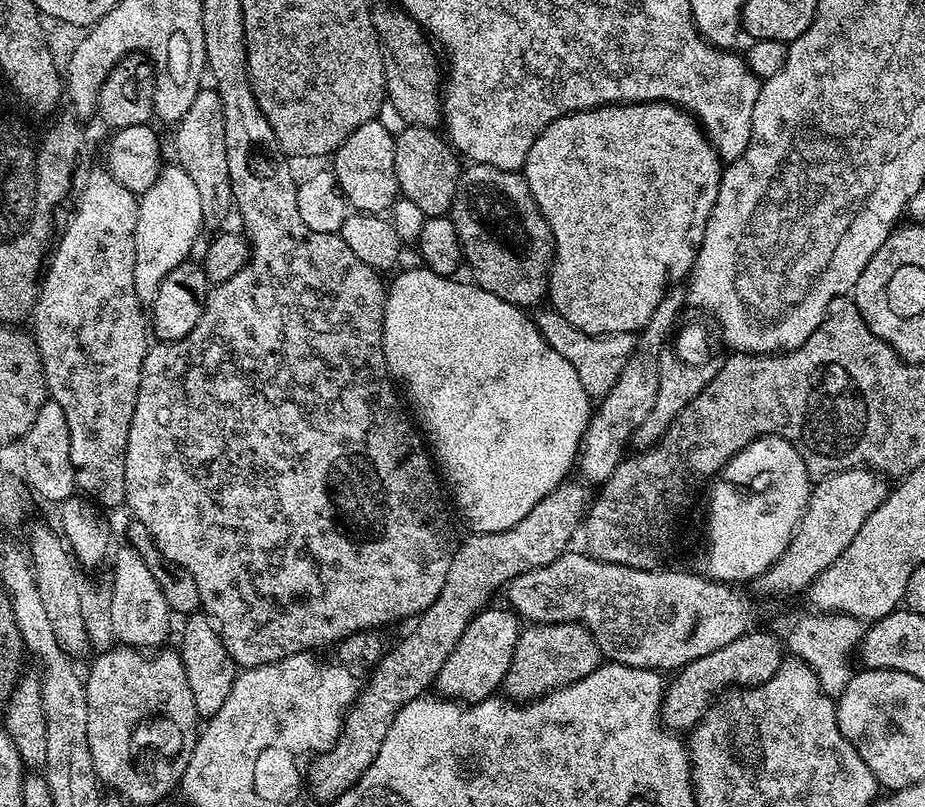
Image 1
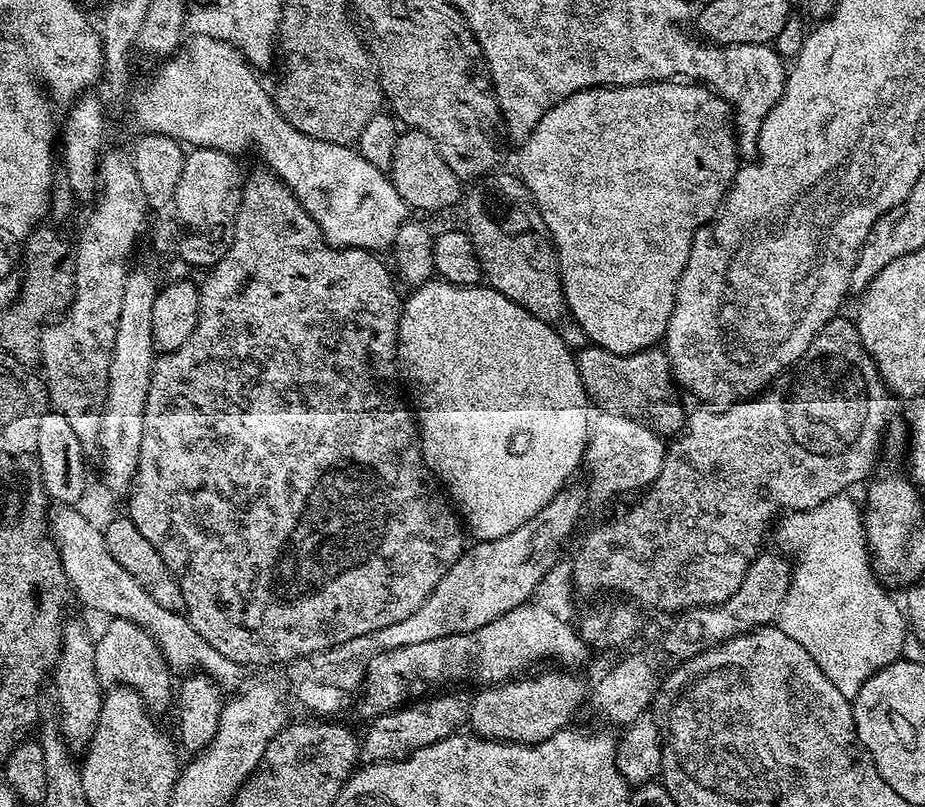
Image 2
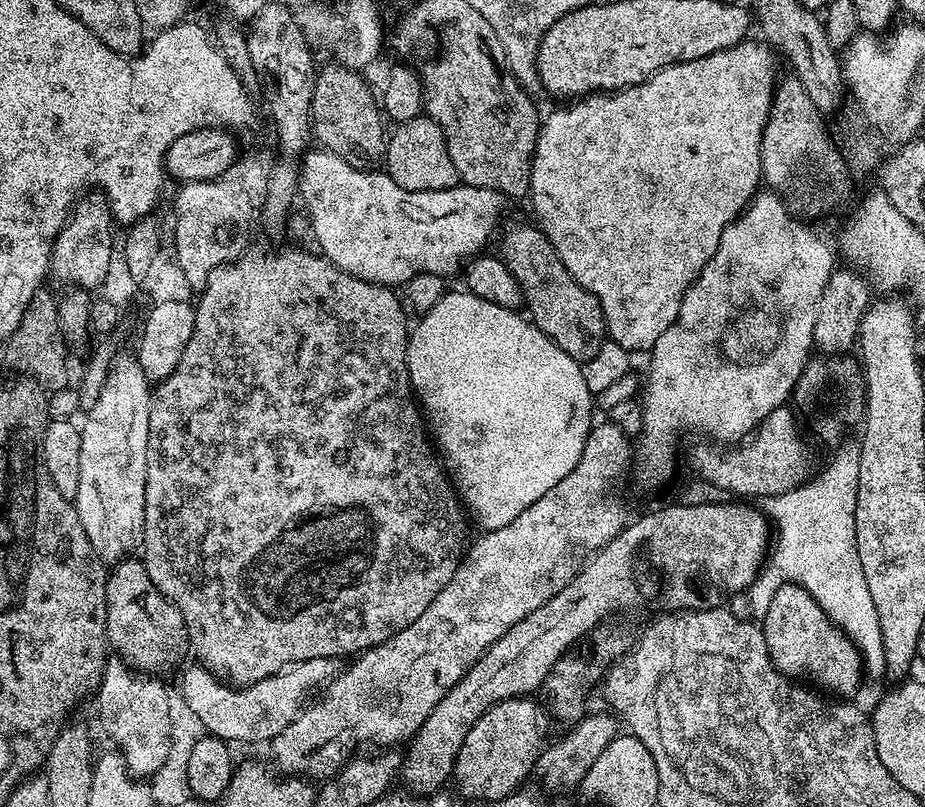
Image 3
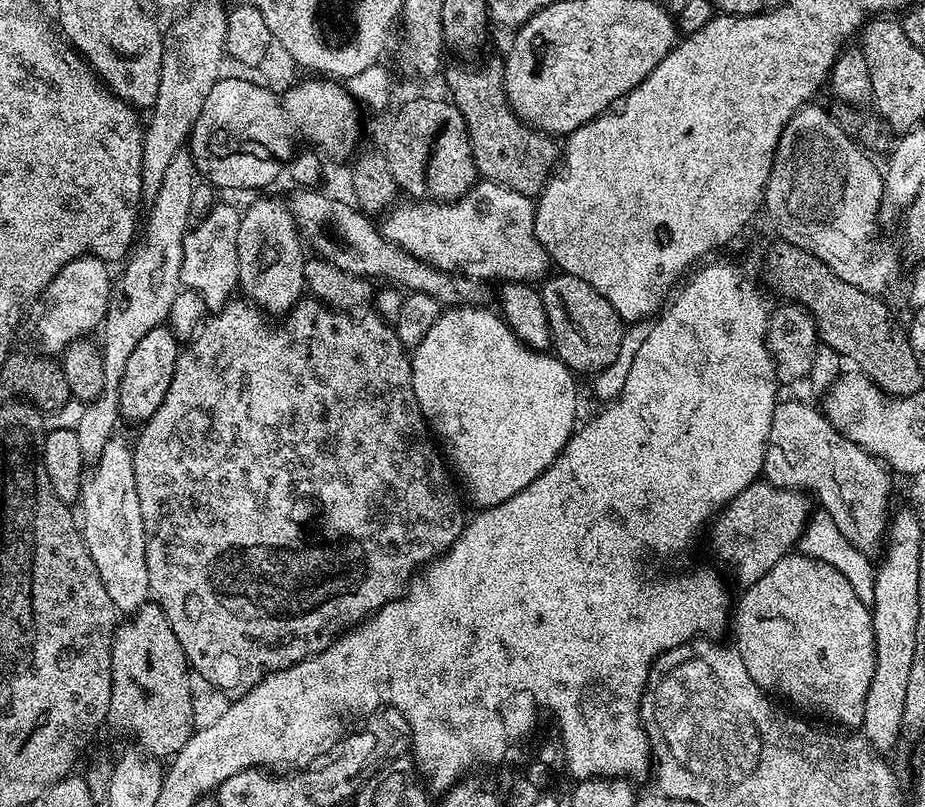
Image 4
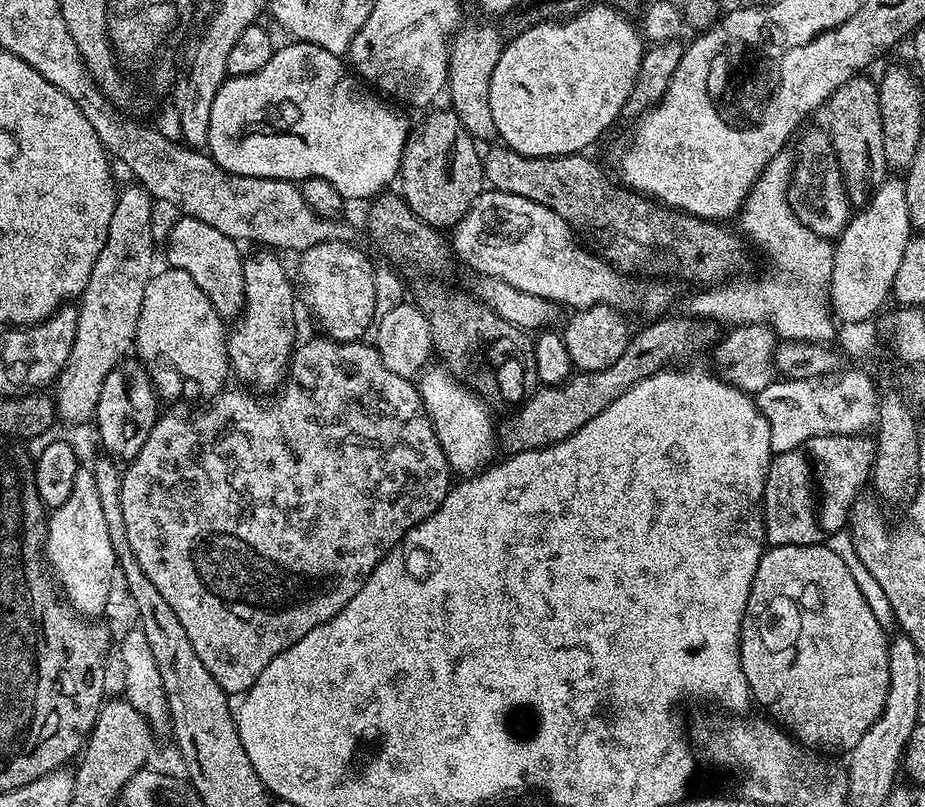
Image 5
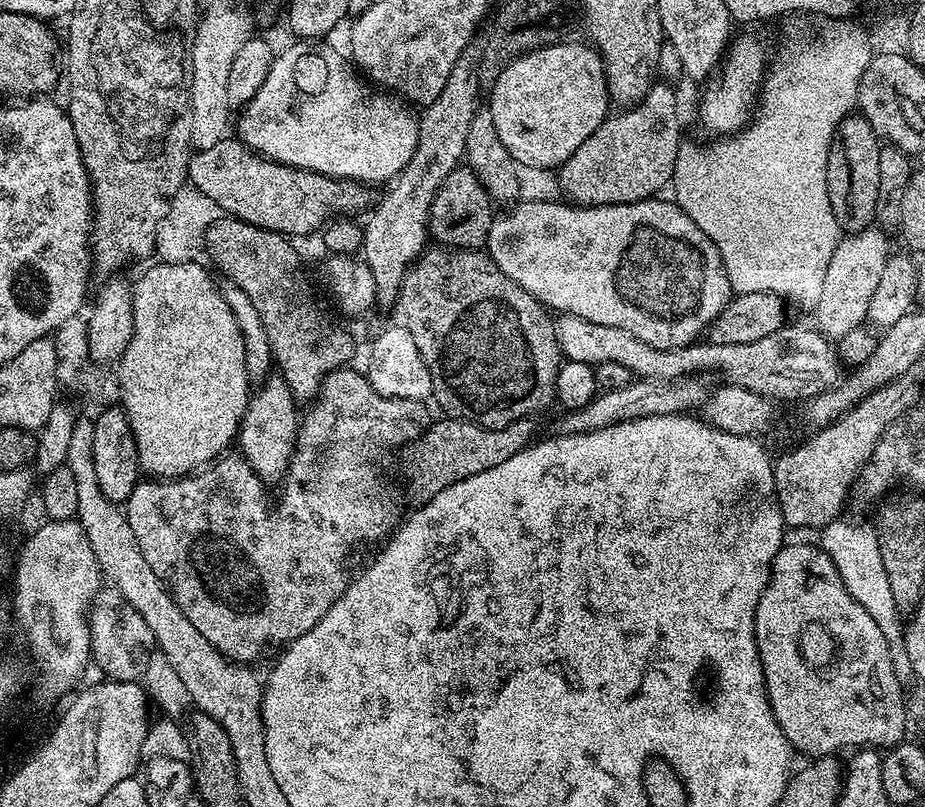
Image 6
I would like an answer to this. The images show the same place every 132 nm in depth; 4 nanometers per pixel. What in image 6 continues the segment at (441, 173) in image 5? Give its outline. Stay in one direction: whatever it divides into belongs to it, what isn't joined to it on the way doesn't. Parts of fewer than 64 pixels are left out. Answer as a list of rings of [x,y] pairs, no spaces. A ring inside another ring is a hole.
[[[467,166],[455,168],[442,182],[442,186],[434,194],[434,202],[430,206],[428,215],[428,235],[437,245],[453,250],[480,250],[488,243],[488,231],[494,219],[494,201],[488,195],[488,191],[482,186],[482,182],[472,173]]]

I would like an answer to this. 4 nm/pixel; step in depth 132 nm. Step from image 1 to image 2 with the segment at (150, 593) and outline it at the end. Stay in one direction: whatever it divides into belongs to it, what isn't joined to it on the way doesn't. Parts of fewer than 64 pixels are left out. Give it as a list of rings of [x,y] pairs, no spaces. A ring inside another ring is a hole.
[[[109,619],[104,633],[96,640],[94,666],[105,686],[133,688],[153,713],[160,714],[174,696],[173,669],[169,668],[158,642],[145,628],[130,620]],[[169,699],[169,700],[168,700]]]

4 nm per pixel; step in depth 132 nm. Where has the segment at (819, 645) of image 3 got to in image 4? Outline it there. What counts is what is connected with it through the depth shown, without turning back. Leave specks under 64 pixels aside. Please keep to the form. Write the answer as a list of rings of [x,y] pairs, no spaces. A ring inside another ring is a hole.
[[[789,554],[774,562],[758,582],[747,585],[740,601],[734,604],[734,647],[750,678],[758,682],[763,692],[775,694],[781,701],[789,700],[784,702],[801,713],[813,717],[828,715],[840,723],[837,725],[856,730],[860,728],[866,694],[870,694],[870,681],[874,679],[876,647],[872,610],[854,594],[854,586],[846,582],[839,567],[826,561],[807,554]]]

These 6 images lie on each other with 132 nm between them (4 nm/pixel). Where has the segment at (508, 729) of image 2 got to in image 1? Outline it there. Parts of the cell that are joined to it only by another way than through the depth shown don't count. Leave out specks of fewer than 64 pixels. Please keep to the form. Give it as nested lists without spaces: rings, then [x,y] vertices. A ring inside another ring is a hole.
[[[532,624],[516,639],[516,653],[510,658],[502,692],[512,702],[535,702],[557,688],[586,678],[601,663],[598,646],[583,624]]]

